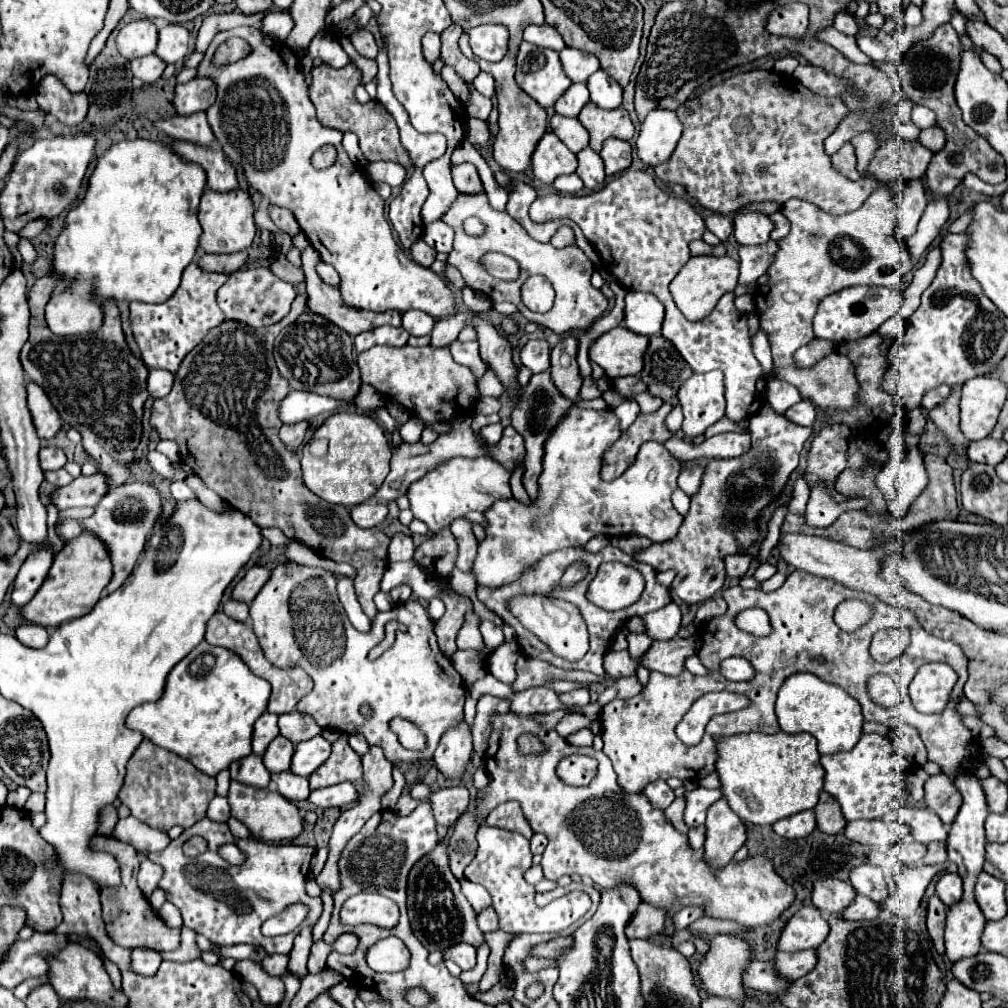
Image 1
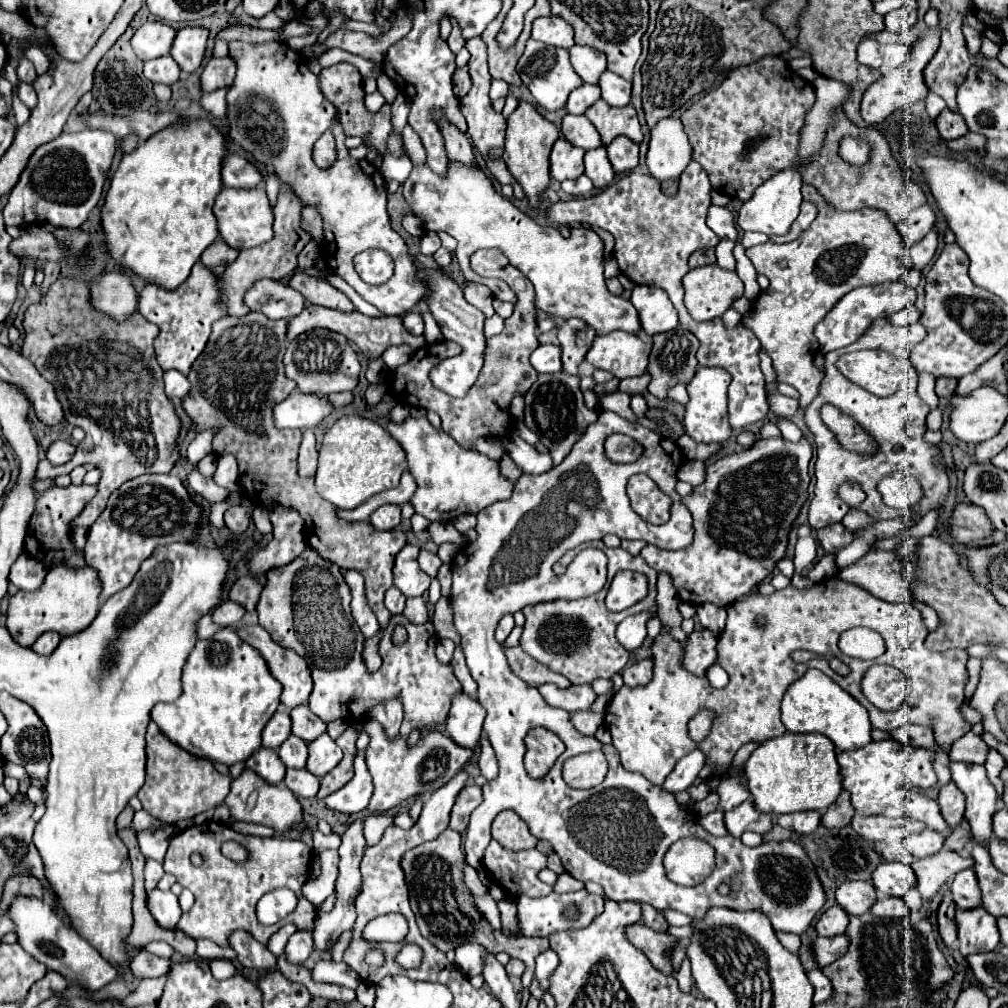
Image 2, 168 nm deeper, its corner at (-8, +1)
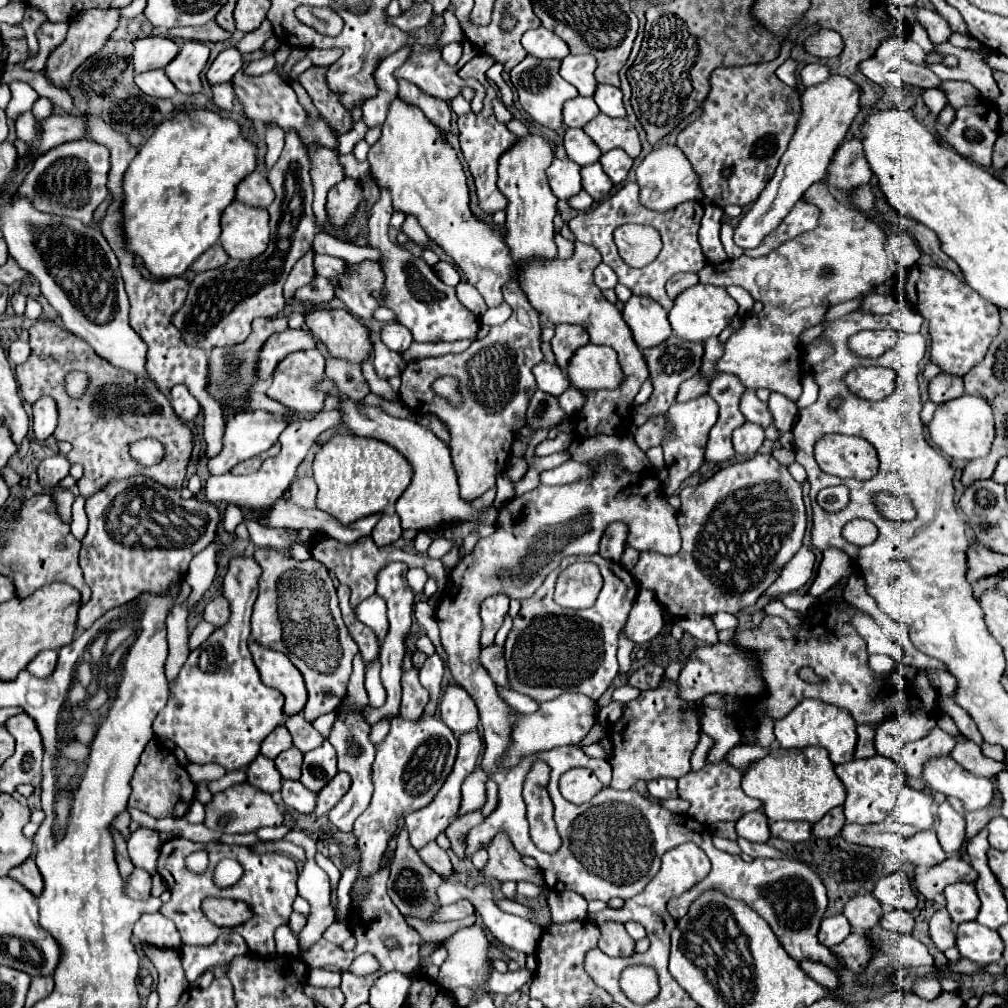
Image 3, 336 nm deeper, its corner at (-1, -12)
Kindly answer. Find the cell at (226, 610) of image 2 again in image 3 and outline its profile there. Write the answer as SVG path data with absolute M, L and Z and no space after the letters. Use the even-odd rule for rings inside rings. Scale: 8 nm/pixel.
M201 620L201 622L197 624L197 628L191 632L191 642L189 642L189 646L191 646L191 648L197 648L203 640L207 640L207 636L211 636L211 632L215 632L215 624L207 624L205 620Z

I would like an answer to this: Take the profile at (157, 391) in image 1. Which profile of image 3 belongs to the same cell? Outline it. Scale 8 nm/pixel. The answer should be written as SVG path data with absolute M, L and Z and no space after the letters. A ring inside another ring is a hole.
M175 386L175 388L171 388L171 390L169 390L169 398L171 398L171 408L175 410L175 414L177 414L181 420L191 422L191 420L201 412L199 402L191 396L191 392L189 392L185 386Z

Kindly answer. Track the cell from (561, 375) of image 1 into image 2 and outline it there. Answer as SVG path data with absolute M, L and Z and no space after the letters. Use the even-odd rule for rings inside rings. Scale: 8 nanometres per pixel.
M566 319L558 329L558 341L562 347L562 363L564 371L570 375L578 375L578 365L584 361L596 333L582 319Z

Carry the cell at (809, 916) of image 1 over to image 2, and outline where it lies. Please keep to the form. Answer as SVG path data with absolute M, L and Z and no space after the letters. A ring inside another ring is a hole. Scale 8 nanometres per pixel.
M834 905L828 911L824 911L824 915L816 923L816 931L822 937L842 935L846 931L846 927L848 927L848 915L840 905Z

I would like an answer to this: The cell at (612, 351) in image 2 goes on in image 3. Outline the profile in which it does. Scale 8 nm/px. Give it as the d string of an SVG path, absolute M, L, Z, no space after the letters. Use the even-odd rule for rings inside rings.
M581 346L569 362L569 380L581 390L613 390L625 380L617 354L609 346Z

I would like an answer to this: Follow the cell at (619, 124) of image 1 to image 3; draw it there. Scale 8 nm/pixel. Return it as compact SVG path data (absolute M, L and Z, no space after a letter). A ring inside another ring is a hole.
M597 114L583 132L599 146L601 152L609 152L613 148L625 150L631 158L637 158L641 152L641 142L635 126L627 118L609 118L605 114Z

